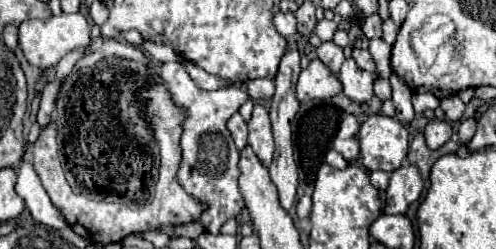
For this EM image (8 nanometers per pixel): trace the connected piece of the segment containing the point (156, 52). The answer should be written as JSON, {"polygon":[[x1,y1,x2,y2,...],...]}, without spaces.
{"polygon":[[143,42,143,48,149,52,149,56,161,64,165,62,181,62,181,56,169,48,169,46,159,46,159,44,153,44,153,42]]}

